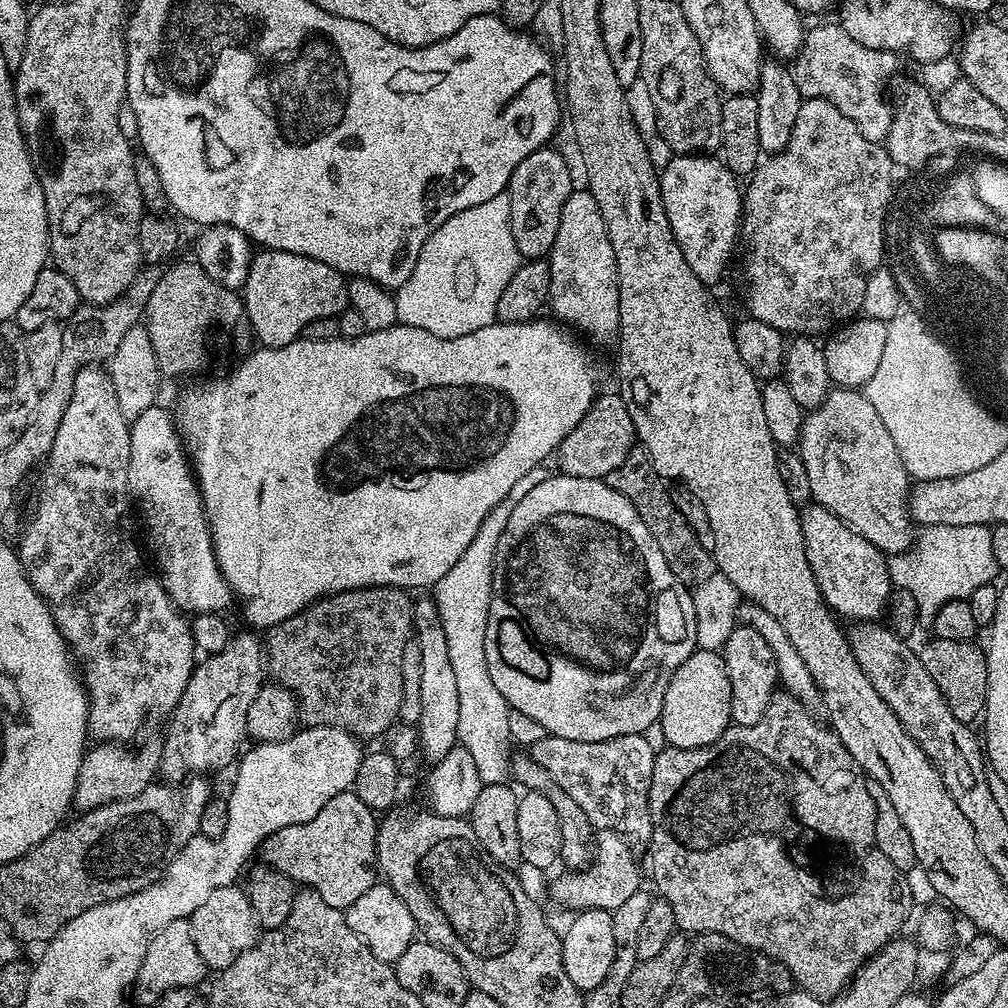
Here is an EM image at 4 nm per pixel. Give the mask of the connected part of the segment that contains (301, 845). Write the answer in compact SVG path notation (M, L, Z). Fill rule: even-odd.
M339 792L318 810L318 814L314 814L314 818L310 818L310 822L278 830L260 845L258 852L297 885L317 892L326 906L343 910L378 883L378 872L373 867L376 864L377 827L377 813L369 809L355 792Z

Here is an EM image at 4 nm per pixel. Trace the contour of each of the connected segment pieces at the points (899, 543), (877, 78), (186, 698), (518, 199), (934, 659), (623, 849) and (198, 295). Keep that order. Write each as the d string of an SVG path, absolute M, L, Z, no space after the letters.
M833 387L827 399L805 415L798 453L805 463L815 503L830 510L830 514L842 518L846 526L853 528L859 536L866 538L866 542L885 554L899 554L911 549L914 536L908 533L910 477L898 454L898 446L894 446L894 438L890 438L890 430L886 430L886 422L878 418L878 410L870 406L863 391L855 387Z
M839 23L809 27L804 44L794 57L794 75L801 97L817 96L834 102L866 138L883 142L892 128L893 105L884 101L884 83L896 72L901 57L895 52L874 50L854 41Z
M244 631L248 632L240 632L237 636L235 633L224 649L205 655L192 669L190 682L186 682L186 690L182 698L170 713L170 719L167 721L169 722L168 733L162 736L159 775L165 781L184 782L197 774L216 772L219 768L226 767L232 759L232 763L237 759L241 751L240 743L246 740L248 730L246 714L250 714L250 706L254 698L258 698L261 688L266 683L265 645L261 637L260 640L256 637L259 635L255 631Z
M552 146L534 150L534 154L522 158L522 162L518 162L518 170L514 170L506 191L510 198L510 230L514 234L514 242L518 246L521 257L525 261L547 257L554 246L554 234L558 234L558 222L562 218L566 198L570 198L570 194L574 191L572 172L568 169L563 154L555 152Z
M929 639L925 648L919 649L920 661L926 670L930 670L930 678L942 690L954 718L963 724L971 725L972 720L979 721L986 704L986 690L988 689L988 658L979 643L967 640L966 642L950 642L949 640Z
M605 828L599 829L594 836L594 855L587 866L572 870L565 880L556 884L556 892L564 900L572 900L571 907L576 910L601 908L603 912L611 912L613 908L622 906L630 894L641 891L640 868L636 865L633 845L618 832Z
M188 260L182 261L181 264L169 263L161 271L158 286L154 286L146 309L146 327L150 334L150 342L154 342L154 354L165 377L184 376L187 372L196 372L199 368L206 367L211 360L222 359L224 352L244 354L254 344L248 315L244 312L243 299L233 289L214 282L214 278L210 278L210 274L206 274L206 270L202 270L200 264Z

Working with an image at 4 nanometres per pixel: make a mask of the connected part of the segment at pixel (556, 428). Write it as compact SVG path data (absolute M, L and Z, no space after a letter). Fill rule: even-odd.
M537 318L529 320L527 324L502 324L494 322L490 326L482 326L482 330L474 330L474 334L462 334L462 338L438 338L421 328L406 326L397 322L392 328L378 329L369 331L364 336L359 336L357 340L346 340L337 338L334 340L306 340L299 339L290 342L286 346L277 348L257 347L249 351L243 357L244 360L229 376L220 376L217 380L204 380L197 388L192 388L189 392L184 392L176 400L174 407L174 419L176 430L180 434L185 453L191 463L192 471L200 485L200 500L204 503L204 513L208 519L208 529L212 535L212 545L214 546L215 567L222 570L224 583L232 587L233 593L237 597L244 599L244 620L245 625L251 626L256 630L267 630L275 624L286 622L286 618L294 618L303 608L309 608L316 601L324 599L326 596L333 596L336 592L345 592L355 588L402 588L413 590L412 588L431 589L462 558L464 551L472 544L476 543L476 537L481 535L484 519L491 514L497 507L503 505L506 494L510 494L511 488L518 482L518 478L523 478L528 471L541 467L545 463L544 459L551 457L559 448L560 443L582 422L582 418L590 410L590 406L598 395L596 388L596 372L592 369L592 360L584 353L584 348L575 340L577 337L565 325L555 319Z

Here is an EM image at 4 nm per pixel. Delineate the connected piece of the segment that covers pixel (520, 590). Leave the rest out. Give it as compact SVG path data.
M550 474L542 482L538 482L538 486L534 486L534 490L530 490L530 494L526 494L526 498L522 498L522 502L518 502L518 506L511 508L507 515L508 521L505 522L504 529L498 532L496 542L496 555L492 570L492 601L486 626L486 662L490 666L490 678L494 678L494 686L498 686L502 698L506 698L509 709L522 714L530 714L530 718L534 718L534 722L539 722L544 727L545 733L553 736L570 738L574 742L602 742L619 736L638 736L647 733L649 731L647 728L651 724L653 727L659 721L662 702L666 698L667 680L674 674L674 670L678 670L678 666L682 666L682 662L686 662L686 658L690 658L692 652L697 651L696 615L694 614L692 592L685 585L677 582L676 575L670 570L670 566L666 566L666 558L662 558L662 550L658 550L658 542L654 542L650 530L646 530L646 522L642 522L638 510L634 510L632 503L626 498L622 498L622 494L618 494L618 490L614 490L604 480Z

